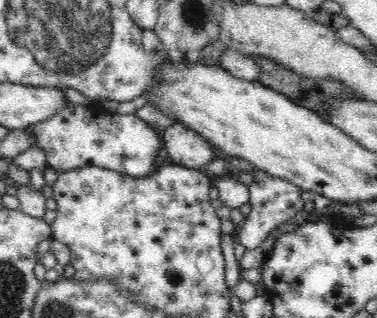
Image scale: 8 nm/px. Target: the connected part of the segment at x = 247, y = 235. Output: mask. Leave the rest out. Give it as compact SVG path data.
M256 169L253 175L256 177L256 182L250 186L252 212L245 218L246 222L244 222L242 230L238 232L238 240L242 246L245 246L245 250L260 248L273 230L293 220L304 206L304 202L300 198L303 190L298 186L282 178L270 177L259 169Z

